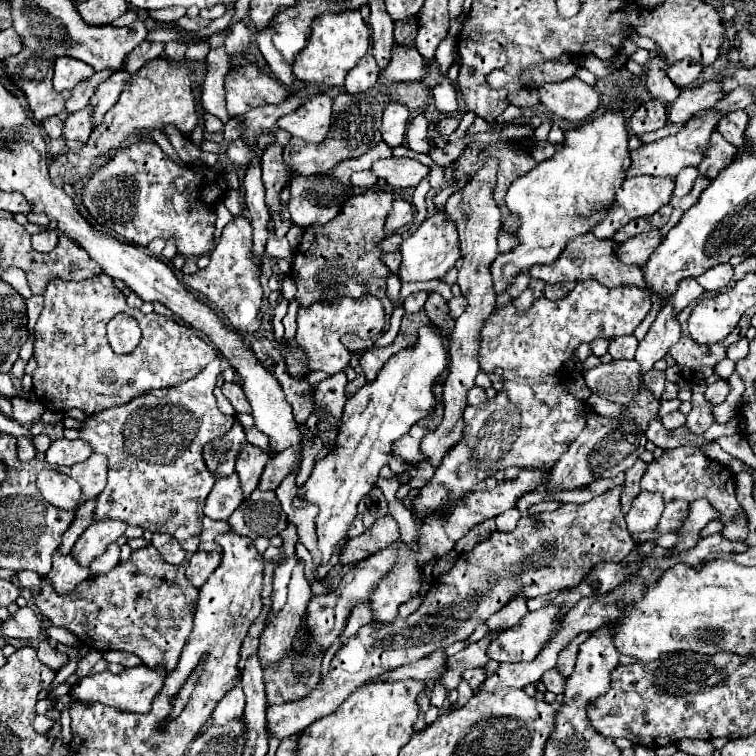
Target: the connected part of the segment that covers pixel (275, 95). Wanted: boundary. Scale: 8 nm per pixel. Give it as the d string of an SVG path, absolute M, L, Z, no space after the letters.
M250 63L233 68L224 87L230 116L242 116L256 106L280 104L290 96L280 82Z

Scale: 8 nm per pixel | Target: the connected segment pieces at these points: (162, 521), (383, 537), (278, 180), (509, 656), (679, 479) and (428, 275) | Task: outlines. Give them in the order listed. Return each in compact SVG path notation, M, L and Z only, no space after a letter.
M220 358L210 362L198 376L174 388L152 390L128 404L114 406L86 420L80 438L108 458L108 482L96 498L94 518L124 520L150 532L174 536L186 552L196 552L204 518L204 502L216 478L206 470L202 446L222 437L234 424L234 416L218 410L212 394Z
M382 516L370 530L360 534L358 538L350 538L350 542L344 546L340 554L340 564L350 564L350 562L360 562L378 550L384 550L386 546L394 544L400 538L398 534L398 524L392 516Z
M274 144L266 148L266 154L262 154L262 184L266 186L266 206L270 212L270 218L274 222L274 236L280 240L290 230L292 222L282 220L284 204L280 202L280 190L290 182L290 170L286 170L286 164L282 162L282 146Z
M544 606L526 614L518 626L506 628L494 642L490 642L488 658L506 664L532 662L542 650L542 644L546 644L558 628L558 610L558 606Z
M682 446L682 448L674 448L664 452L664 456L658 462L648 464L648 470L642 478L642 490L650 490L650 492L660 492L664 496L666 508L662 512L660 524L658 524L658 532L666 534L666 532L674 532L678 530L678 526L684 522L690 502L698 500L698 498L708 498L710 504L722 514L722 522L724 522L724 530L722 534L730 540L744 540L748 534L748 518L744 516L742 506L736 500L736 480L734 476L728 472L726 466L706 458L698 448L692 446Z
M436 208L434 216L426 218L420 228L402 242L400 246L402 252L402 266L400 266L400 280L402 282L418 282L418 280L434 280L444 276L450 268L454 268L454 264L458 262L458 258L462 258L460 254L460 246L458 246L458 230L454 226L454 222L450 222L450 218L446 218L444 208Z

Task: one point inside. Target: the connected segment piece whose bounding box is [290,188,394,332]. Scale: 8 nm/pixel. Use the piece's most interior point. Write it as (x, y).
(331, 254)

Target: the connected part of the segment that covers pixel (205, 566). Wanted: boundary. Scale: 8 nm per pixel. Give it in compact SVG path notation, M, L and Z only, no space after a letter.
M196 552L190 558L190 564L186 568L186 578L192 586L200 588L208 576L218 568L220 554L218 552Z

